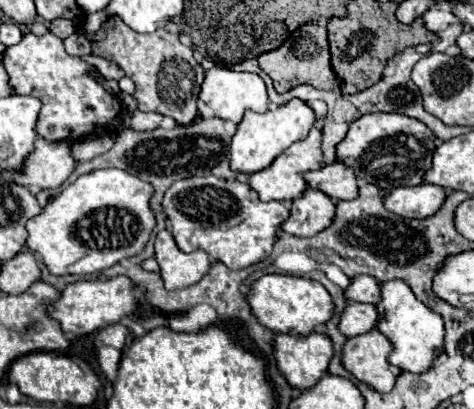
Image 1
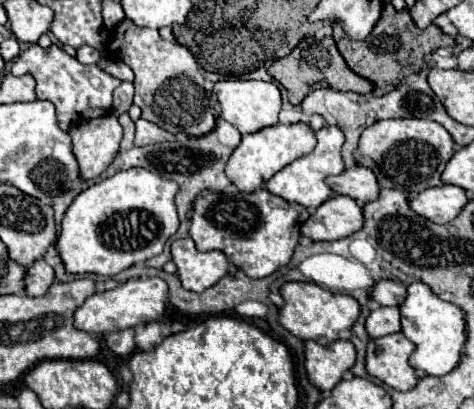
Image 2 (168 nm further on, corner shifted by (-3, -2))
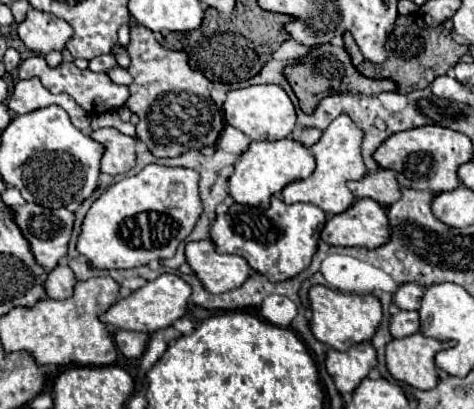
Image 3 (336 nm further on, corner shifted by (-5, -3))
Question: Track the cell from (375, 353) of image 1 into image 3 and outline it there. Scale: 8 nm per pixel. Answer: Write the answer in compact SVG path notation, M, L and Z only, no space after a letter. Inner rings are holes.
M419 332L395 338L385 346L387 370L397 382L405 382L417 390L431 390L437 384L433 356L445 346L449 344L441 344Z

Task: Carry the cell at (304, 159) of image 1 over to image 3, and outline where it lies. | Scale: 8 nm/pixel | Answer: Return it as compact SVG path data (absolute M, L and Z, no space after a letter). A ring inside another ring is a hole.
M345 114L337 116L327 126L327 130L323 130L323 136L319 138L319 142L311 146L311 152L317 160L313 174L309 178L287 184L281 190L281 200L287 204L309 202L309 204L315 204L317 208L321 208L323 212L327 212L329 216L345 212L345 208L349 208L349 204L353 204L353 200L355 200L347 188L347 182L361 180L367 172L365 164L361 160L361 140L363 140L363 132L353 124L353 120L349 120L349 116L345 116Z

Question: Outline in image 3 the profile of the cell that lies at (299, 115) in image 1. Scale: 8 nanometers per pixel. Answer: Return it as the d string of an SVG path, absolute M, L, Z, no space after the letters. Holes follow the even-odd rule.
M283 138L275 142L251 142L249 148L241 154L239 162L235 162L235 172L229 178L229 196L239 204L267 208L269 198L275 192L281 192L281 188L293 180L309 176L313 168L315 158L311 150L293 138Z

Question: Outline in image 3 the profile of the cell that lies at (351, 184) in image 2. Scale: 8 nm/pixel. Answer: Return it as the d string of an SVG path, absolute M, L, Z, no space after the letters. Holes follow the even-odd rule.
M379 170L375 174L365 174L361 180L349 182L349 190L355 198L371 198L383 206L399 200L399 184L393 170Z

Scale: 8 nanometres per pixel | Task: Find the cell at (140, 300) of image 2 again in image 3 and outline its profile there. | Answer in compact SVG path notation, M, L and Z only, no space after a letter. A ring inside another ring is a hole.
M161 274L159 278L147 282L139 290L131 292L127 298L117 300L111 308L105 310L105 314L101 314L101 322L117 326L121 330L139 330L139 332L151 334L151 332L155 332L159 328L167 328L175 320L179 320L187 312L189 296L191 296L191 288L183 278L179 278L175 274Z

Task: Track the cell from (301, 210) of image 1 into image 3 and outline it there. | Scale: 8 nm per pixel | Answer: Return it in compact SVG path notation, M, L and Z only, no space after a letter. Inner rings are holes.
M359 198L345 212L329 216L319 238L331 246L377 248L389 238L385 208L371 198Z

